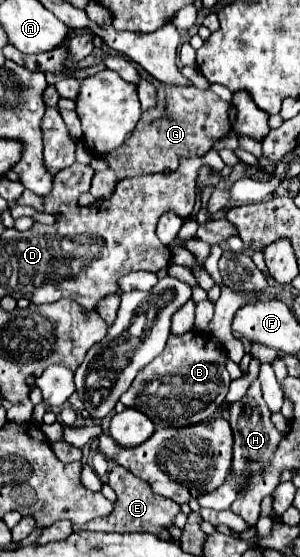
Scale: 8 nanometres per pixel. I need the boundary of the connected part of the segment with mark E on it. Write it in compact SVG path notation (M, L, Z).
M115 465L111 473L107 473L109 479L107 483L111 489L117 493L115 509L109 517L103 519L91 519L85 525L73 525L75 531L119 531L119 533L129 533L129 531L143 531L143 533L153 533L157 537L163 537L163 541L173 541L169 535L169 525L173 525L175 515L181 511L181 507L165 497L159 497L151 491L147 481L135 477L129 469L123 469L121 465Z

